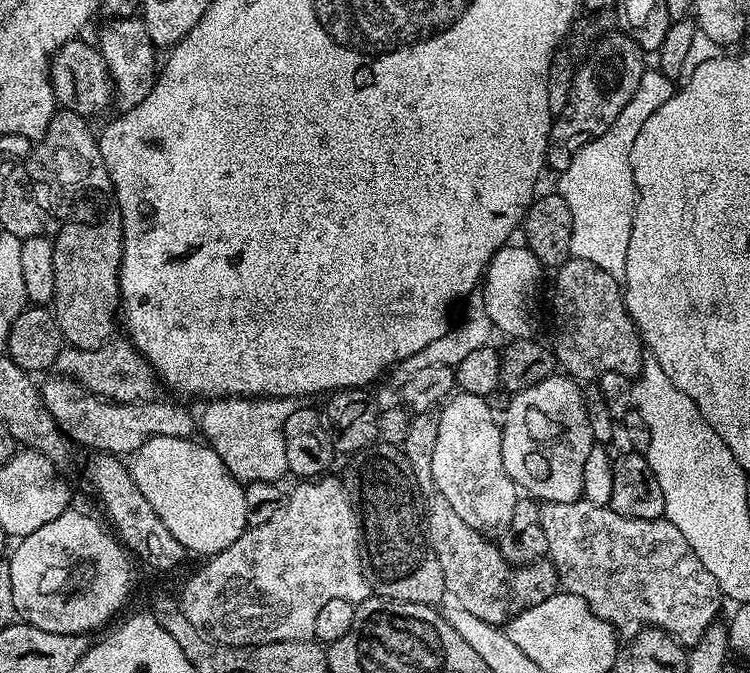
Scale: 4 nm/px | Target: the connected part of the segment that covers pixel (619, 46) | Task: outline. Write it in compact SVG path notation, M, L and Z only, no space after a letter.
M623 31L615 32L608 34L613 36L605 35L597 40L591 51L581 59L585 60L579 61L570 98L564 109L555 113L546 157L547 167L553 168L553 173L564 172L566 166L570 166L572 155L582 145L610 130L610 126L614 126L614 118L622 114L626 102L630 102L630 98L634 98L634 90L638 90L646 67L645 53L631 36Z

